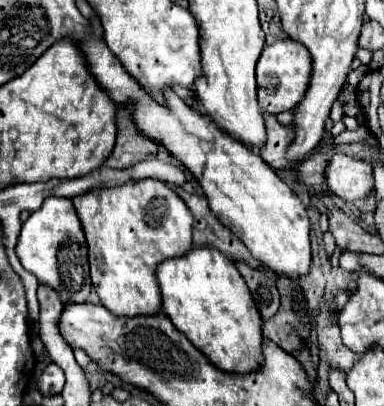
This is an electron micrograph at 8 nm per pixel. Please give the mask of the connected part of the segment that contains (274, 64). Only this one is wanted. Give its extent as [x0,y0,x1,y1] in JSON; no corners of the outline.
[257,40,311,114]

